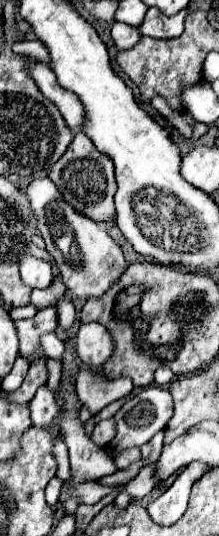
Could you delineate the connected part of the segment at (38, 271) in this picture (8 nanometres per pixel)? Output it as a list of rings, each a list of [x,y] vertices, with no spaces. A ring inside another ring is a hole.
[[[23,255],[19,259],[19,267],[21,267],[21,279],[23,283],[27,283],[29,287],[37,287],[37,289],[47,289],[51,285],[51,265],[49,261],[37,259],[33,255]]]

